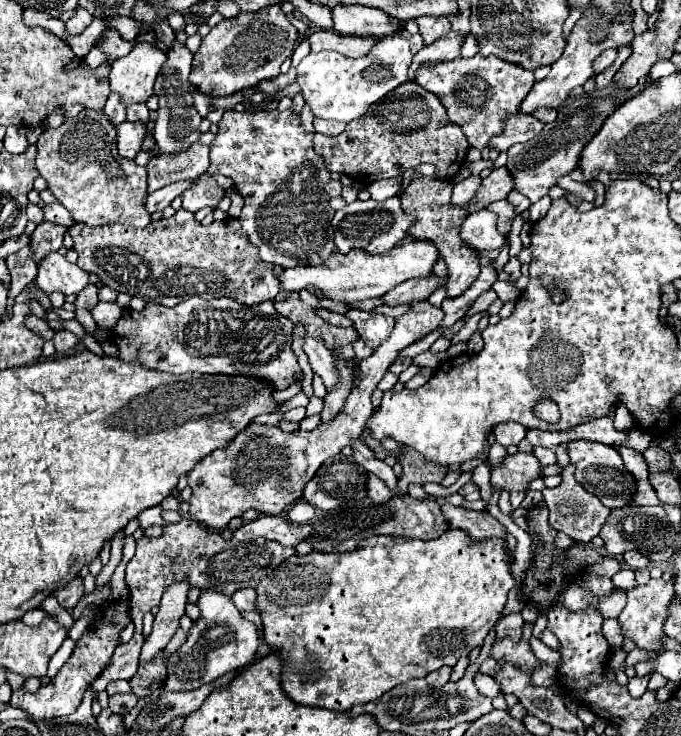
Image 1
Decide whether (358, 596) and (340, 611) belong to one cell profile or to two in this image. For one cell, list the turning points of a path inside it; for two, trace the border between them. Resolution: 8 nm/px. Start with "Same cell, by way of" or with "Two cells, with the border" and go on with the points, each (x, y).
Same cell, by way of (348, 603)

